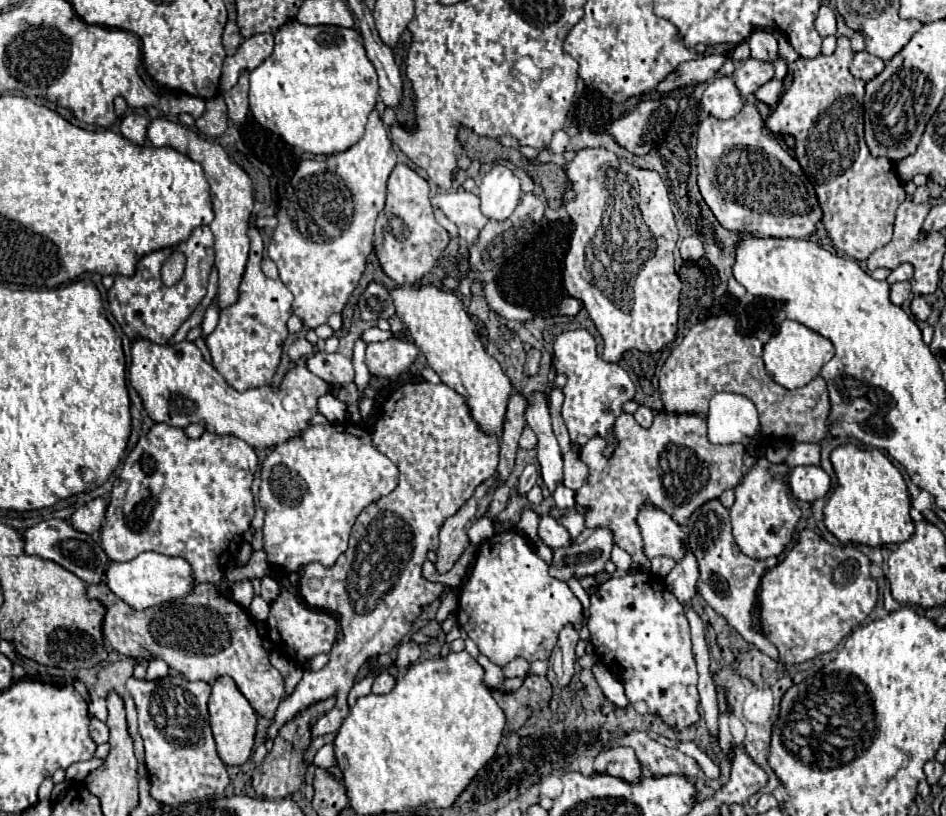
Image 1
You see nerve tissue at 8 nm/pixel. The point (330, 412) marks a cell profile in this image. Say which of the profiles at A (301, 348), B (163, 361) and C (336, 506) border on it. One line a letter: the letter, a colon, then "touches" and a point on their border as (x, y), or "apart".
A: apart
B: touches (318, 398)
C: touches (338, 422)

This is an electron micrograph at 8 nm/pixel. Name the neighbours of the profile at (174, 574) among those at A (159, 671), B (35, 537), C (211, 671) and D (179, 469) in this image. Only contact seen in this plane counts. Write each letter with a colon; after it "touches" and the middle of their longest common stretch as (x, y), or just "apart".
A: apart
B: touches (104, 570)
C: touches (148, 606)
D: touches (161, 554)

